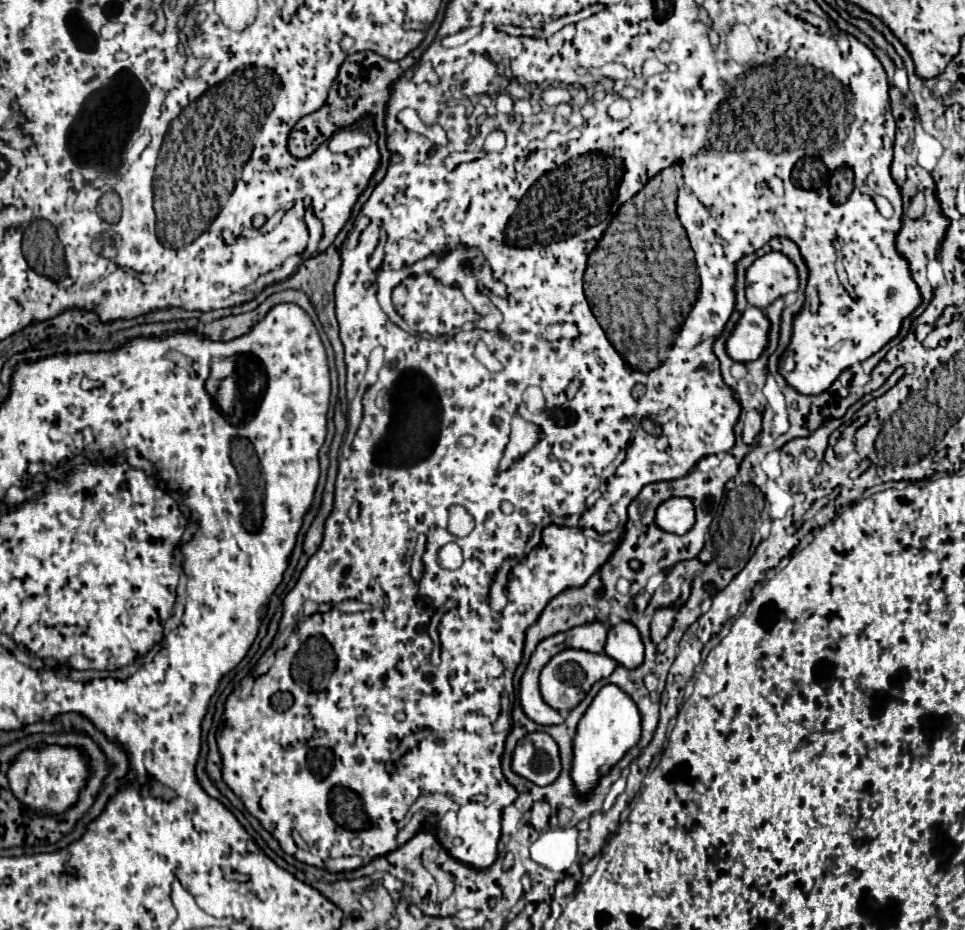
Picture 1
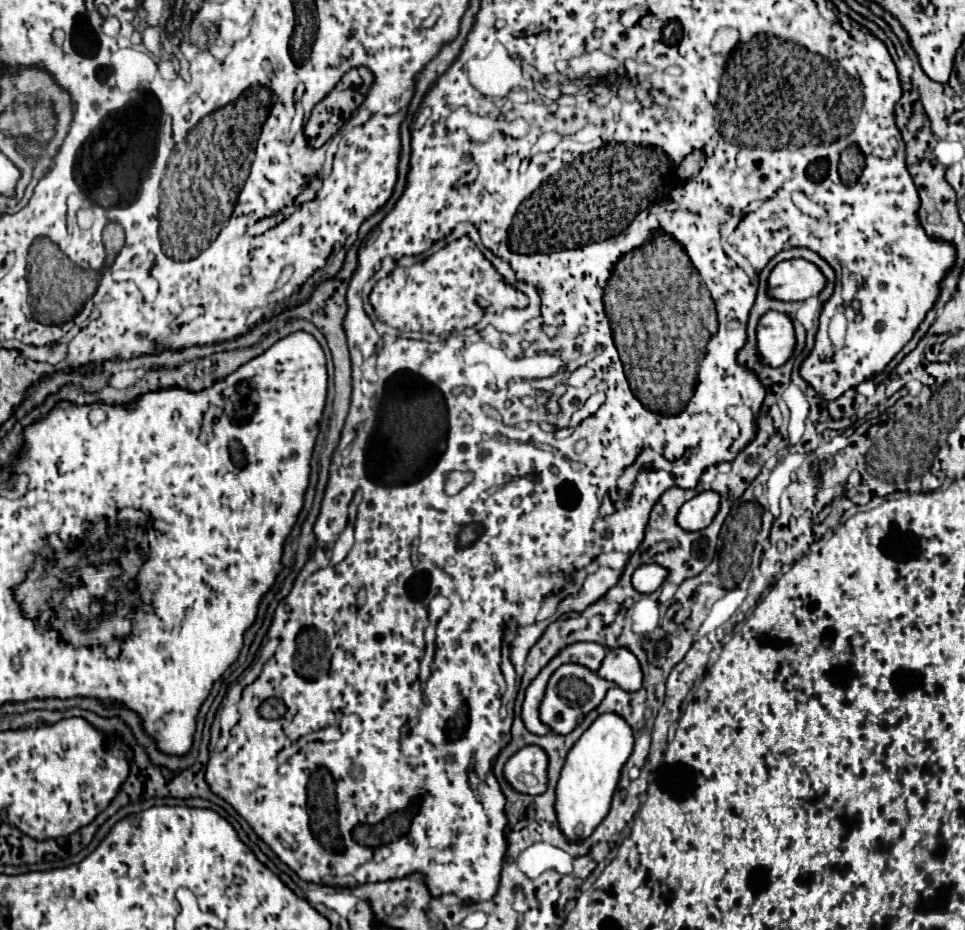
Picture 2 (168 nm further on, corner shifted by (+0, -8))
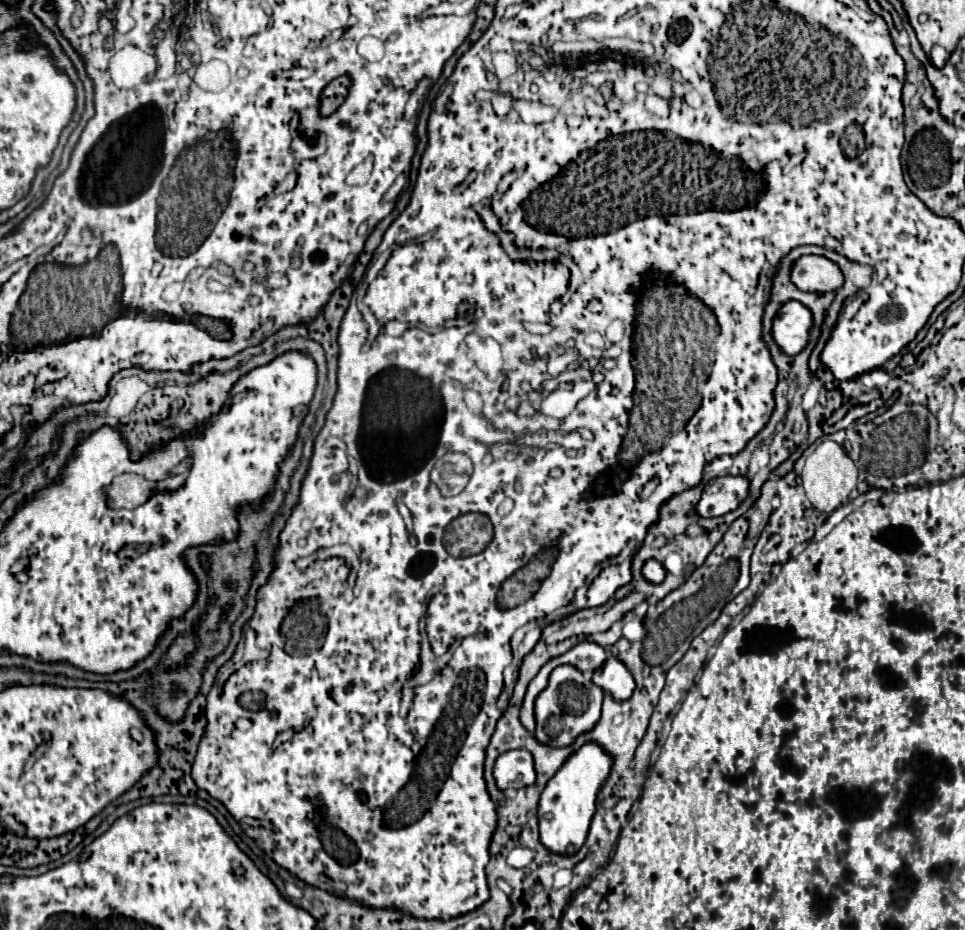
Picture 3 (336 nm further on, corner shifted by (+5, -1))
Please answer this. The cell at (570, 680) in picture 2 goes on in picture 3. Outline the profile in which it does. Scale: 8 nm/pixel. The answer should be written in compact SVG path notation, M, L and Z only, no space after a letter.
M560 665L552 671L548 687L536 699L536 731L534 737L548 747L568 747L578 735L588 733L600 719L604 691L596 687L590 675L584 675L572 665Z

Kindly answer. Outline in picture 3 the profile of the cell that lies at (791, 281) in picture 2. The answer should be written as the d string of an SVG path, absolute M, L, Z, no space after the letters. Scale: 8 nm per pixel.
M804 255L792 269L792 281L802 291L836 291L844 285L840 267L820 255Z

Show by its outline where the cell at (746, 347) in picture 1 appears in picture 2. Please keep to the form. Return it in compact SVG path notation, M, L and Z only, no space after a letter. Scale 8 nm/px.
M775 310L765 312L757 324L757 356L761 356L761 364L779 368L787 362L793 348L795 334L789 316Z

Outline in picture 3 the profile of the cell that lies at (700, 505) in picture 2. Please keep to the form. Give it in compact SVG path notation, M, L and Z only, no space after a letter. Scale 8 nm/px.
M726 475L706 483L702 499L698 503L698 513L702 517L718 517L738 509L738 505L750 493L750 479L742 475Z

